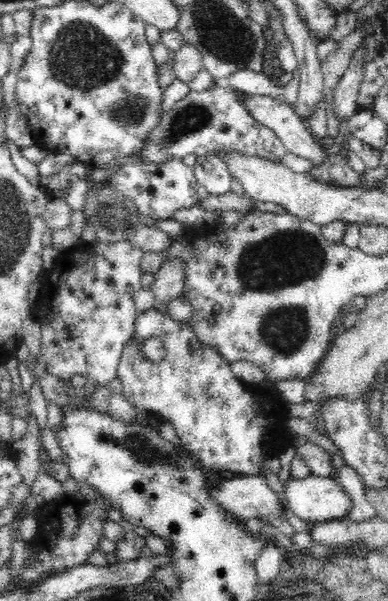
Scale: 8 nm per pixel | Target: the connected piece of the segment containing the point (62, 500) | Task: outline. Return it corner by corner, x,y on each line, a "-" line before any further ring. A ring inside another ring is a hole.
43,448
39,449
39,475
31,475
30,481
30,495
20,505
16,506
16,510
23,510
22,519
26,515
34,515
38,523
38,532
34,535
34,538
26,543
27,555
22,565
20,573
22,573
22,580
27,582
44,580
53,573
61,573
70,570
72,567
78,566
79,564
85,565
89,563
88,555
98,549
100,535
103,535
103,524
108,520
107,509
112,509
110,501
107,501
97,490
93,489
86,483
78,483
80,490
74,496
67,496
63,494
61,488
63,482
57,482
54,475
48,475
46,473
46,463
51,460
48,452
45,452
-
30,549
37,550
37,557
33,561
28,561
28,557
34,556
28,555

